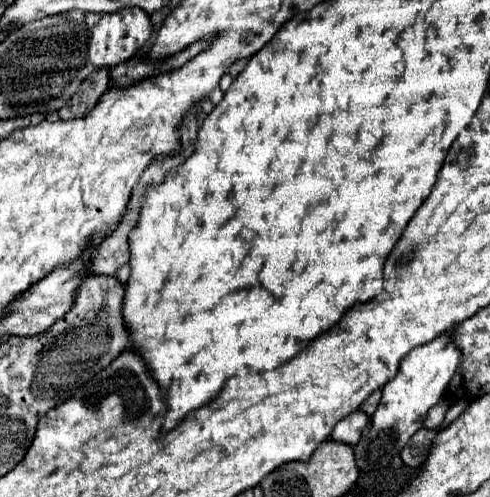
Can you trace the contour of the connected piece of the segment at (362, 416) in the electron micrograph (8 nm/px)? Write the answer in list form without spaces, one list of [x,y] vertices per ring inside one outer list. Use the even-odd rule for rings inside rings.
[[[361,409],[353,411],[351,415],[347,415],[347,419],[341,419],[335,425],[335,431],[331,433],[331,439],[339,441],[339,443],[355,445],[361,439],[361,431],[367,423],[369,423],[369,415],[365,411],[361,411]]]

